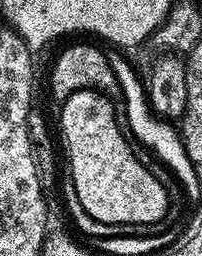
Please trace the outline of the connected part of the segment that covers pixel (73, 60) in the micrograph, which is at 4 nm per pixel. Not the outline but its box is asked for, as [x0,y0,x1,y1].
[49,42,179,192]

